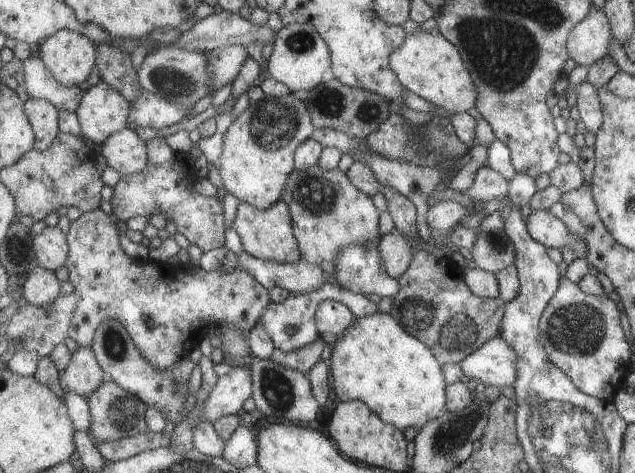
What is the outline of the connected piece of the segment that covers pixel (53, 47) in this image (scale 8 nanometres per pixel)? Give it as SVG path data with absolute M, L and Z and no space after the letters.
M59 30L38 44L38 55L63 87L81 85L96 65L97 46L71 30Z

